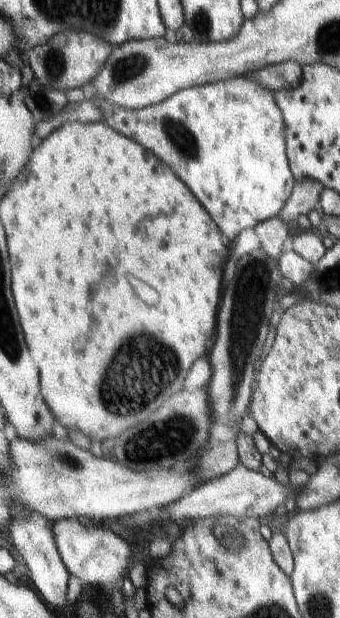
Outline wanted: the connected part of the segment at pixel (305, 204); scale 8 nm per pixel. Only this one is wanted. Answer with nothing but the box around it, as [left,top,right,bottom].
[278,176,324,231]

